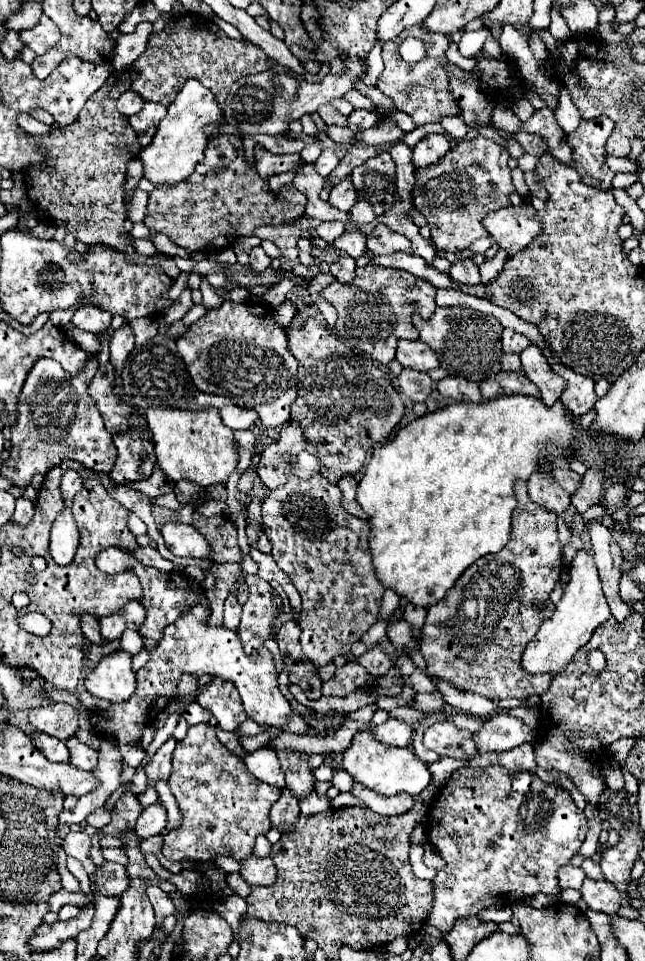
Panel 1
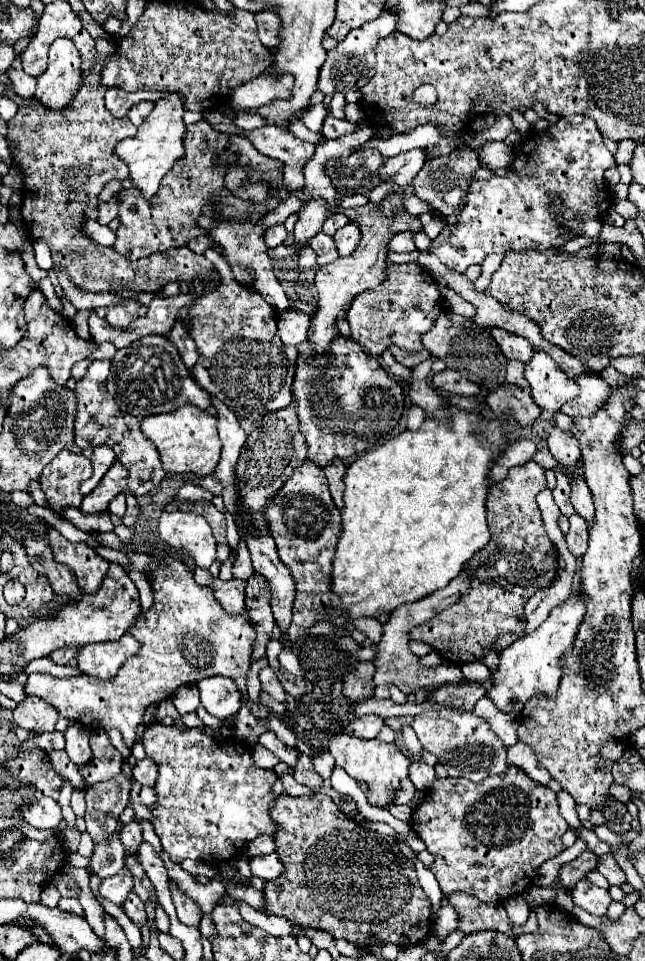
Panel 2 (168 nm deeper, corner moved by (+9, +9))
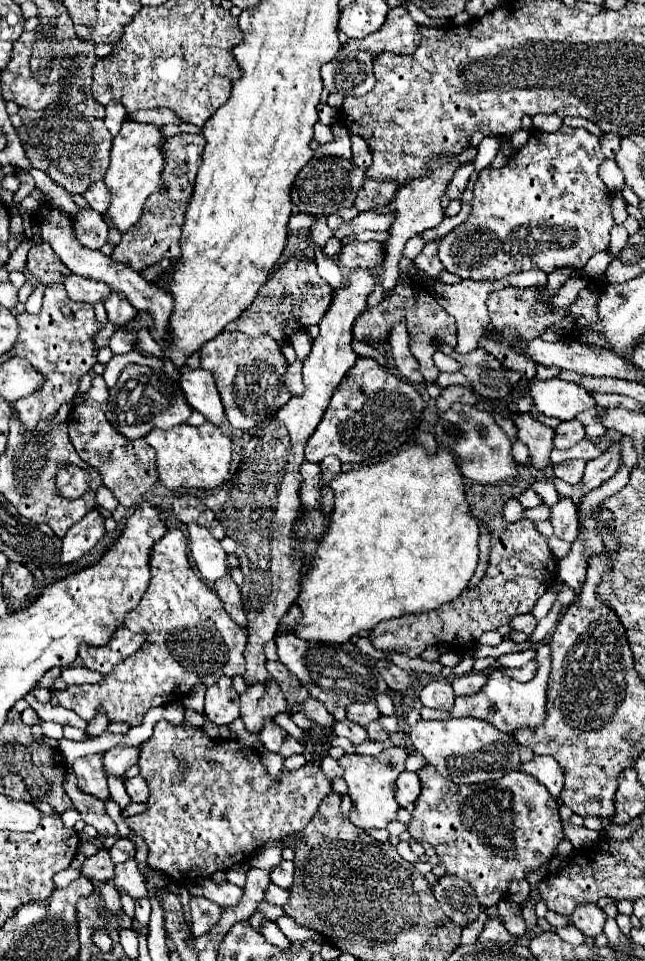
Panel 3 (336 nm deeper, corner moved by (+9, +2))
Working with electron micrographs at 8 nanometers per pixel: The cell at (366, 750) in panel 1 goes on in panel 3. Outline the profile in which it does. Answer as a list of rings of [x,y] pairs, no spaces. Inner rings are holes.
[[[342,755],[338,759],[338,765],[344,769],[344,781],[348,785],[348,793],[352,797],[352,815],[350,821],[360,827],[360,829],[370,829],[370,827],[386,827],[390,821],[396,821],[396,811],[398,805],[394,801],[394,791],[396,791],[396,777],[398,773],[382,763],[378,757],[370,755]]]

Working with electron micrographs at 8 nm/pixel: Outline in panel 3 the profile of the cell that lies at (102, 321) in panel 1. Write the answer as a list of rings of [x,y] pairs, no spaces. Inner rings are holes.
[[[118,329],[114,331],[114,335],[110,337],[110,343],[108,347],[112,349],[112,353],[116,355],[122,355],[122,353],[130,353],[134,349],[134,343],[136,343],[136,337],[124,329]]]

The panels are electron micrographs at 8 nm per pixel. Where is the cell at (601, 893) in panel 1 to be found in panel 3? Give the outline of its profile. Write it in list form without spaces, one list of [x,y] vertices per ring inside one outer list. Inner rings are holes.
[[[580,903],[572,911],[570,919],[586,937],[596,937],[602,933],[606,913],[596,903]]]

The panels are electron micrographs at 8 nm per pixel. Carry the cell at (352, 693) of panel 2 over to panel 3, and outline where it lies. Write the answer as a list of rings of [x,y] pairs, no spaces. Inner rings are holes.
[[[368,701],[368,703],[354,703],[346,709],[346,717],[354,723],[360,723],[362,727],[366,727],[368,723],[372,723],[374,719],[380,717],[378,705],[376,701]]]

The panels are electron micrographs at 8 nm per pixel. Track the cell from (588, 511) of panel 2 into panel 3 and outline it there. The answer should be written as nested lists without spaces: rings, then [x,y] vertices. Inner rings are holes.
[[[576,459],[576,461],[566,461],[566,463],[554,467],[554,475],[556,475],[558,479],[564,479],[564,481],[570,483],[570,485],[580,485],[580,483],[582,483],[584,465],[586,465],[586,461],[580,461],[580,459]]]

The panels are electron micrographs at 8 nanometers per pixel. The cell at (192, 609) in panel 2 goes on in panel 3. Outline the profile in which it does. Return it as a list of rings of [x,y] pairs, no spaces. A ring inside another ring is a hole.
[[[170,529],[160,541],[154,543],[154,551],[150,555],[150,571],[152,571],[150,585],[144,591],[134,613],[130,613],[126,619],[126,625],[130,631],[134,631],[134,633],[146,631],[146,635],[148,635],[146,643],[134,655],[130,655],[120,665],[116,665],[112,675],[104,677],[100,683],[68,685],[64,691],[50,689],[50,693],[58,699],[60,707],[72,709],[82,719],[94,719],[94,715],[98,715],[98,707],[100,707],[100,709],[104,709],[108,719],[138,727],[150,707],[166,705],[166,699],[170,701],[170,697],[186,695],[186,693],[190,693],[190,689],[194,685],[202,683],[202,685],[210,687],[214,681],[218,681],[220,671],[228,677],[244,675],[246,663],[244,663],[242,653],[244,653],[244,645],[248,641],[246,629],[230,619],[220,597],[210,587],[204,585],[204,581],[198,573],[192,571],[190,561],[188,561],[188,545],[186,543],[188,543],[186,535],[178,529]]]

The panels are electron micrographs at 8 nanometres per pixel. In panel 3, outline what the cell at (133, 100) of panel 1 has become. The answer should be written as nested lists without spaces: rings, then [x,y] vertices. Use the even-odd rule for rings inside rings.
[[[110,101],[106,105],[106,117],[104,117],[104,121],[106,121],[106,127],[108,127],[108,131],[112,135],[116,135],[120,131],[122,123],[126,121],[126,117],[128,117],[128,113],[126,113],[124,105],[120,105],[120,101]]]

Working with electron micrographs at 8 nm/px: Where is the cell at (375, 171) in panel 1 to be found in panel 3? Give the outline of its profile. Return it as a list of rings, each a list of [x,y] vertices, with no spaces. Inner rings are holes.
[[[314,157],[296,177],[292,185],[292,203],[308,215],[324,213],[330,215],[336,209],[352,207],[358,191],[362,189],[366,179],[366,167],[358,167],[352,161],[344,161],[338,157]]]

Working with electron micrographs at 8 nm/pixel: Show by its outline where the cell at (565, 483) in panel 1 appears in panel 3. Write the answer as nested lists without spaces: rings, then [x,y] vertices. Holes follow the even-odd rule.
[[[576,419],[560,423],[554,433],[554,449],[570,449],[584,439],[584,427]]]

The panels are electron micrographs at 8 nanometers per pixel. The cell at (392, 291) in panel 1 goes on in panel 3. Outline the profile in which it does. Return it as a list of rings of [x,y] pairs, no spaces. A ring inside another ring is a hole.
[[[398,283],[376,307],[364,309],[356,321],[354,321],[354,339],[360,339],[368,345],[378,347],[386,347],[388,345],[388,337],[390,337],[390,329],[396,323],[406,323],[408,335],[410,335],[410,351],[416,357],[416,361],[420,363],[422,375],[426,377],[426,381],[436,381],[438,377],[438,369],[432,361],[432,355],[436,351],[436,347],[430,343],[432,335],[442,337],[448,345],[456,345],[456,325],[454,325],[454,317],[450,313],[446,313],[438,301],[430,295],[430,291],[422,285],[422,283]]]

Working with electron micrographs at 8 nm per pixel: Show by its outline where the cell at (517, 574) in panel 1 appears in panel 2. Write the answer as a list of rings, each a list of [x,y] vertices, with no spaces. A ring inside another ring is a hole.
[[[532,460],[510,468],[508,476],[490,490],[486,510],[492,540],[468,562],[468,568],[472,570],[472,590],[432,620],[412,628],[410,640],[430,644],[452,664],[482,662],[490,670],[496,670],[500,654],[494,648],[496,638],[506,632],[522,632],[526,626],[526,600],[556,580],[558,552],[544,530],[536,504],[536,494],[542,488],[546,488],[544,468]]]

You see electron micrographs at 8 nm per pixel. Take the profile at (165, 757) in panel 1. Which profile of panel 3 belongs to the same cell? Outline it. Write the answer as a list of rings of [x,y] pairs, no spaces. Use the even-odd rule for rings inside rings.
[[[136,775],[132,779],[126,779],[124,783],[126,783],[126,791],[128,791],[132,801],[146,801],[148,799],[148,793],[150,793],[148,783],[140,775]]]

